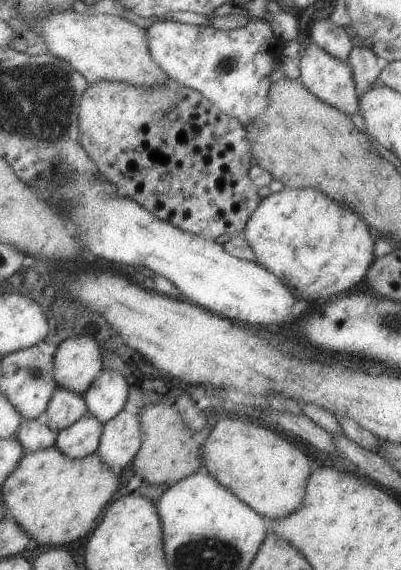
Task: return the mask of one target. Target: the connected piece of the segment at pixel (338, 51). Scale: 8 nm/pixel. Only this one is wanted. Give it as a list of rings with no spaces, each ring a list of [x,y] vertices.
[[[330,19],[315,20],[309,31],[308,40],[315,42],[325,52],[343,62],[347,62],[354,46],[345,27],[337,26]]]

